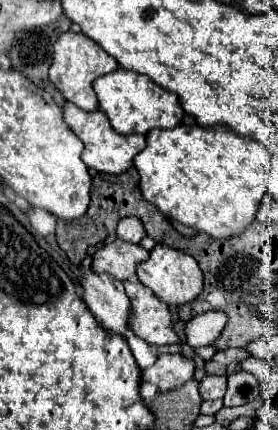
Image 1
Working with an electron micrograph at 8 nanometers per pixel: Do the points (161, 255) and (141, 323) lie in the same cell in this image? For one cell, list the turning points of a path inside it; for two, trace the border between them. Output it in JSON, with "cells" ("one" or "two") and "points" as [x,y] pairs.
{"cells":"two","points":[[136,280],[152,290],[156,296],[159,296],[172,308]]}

